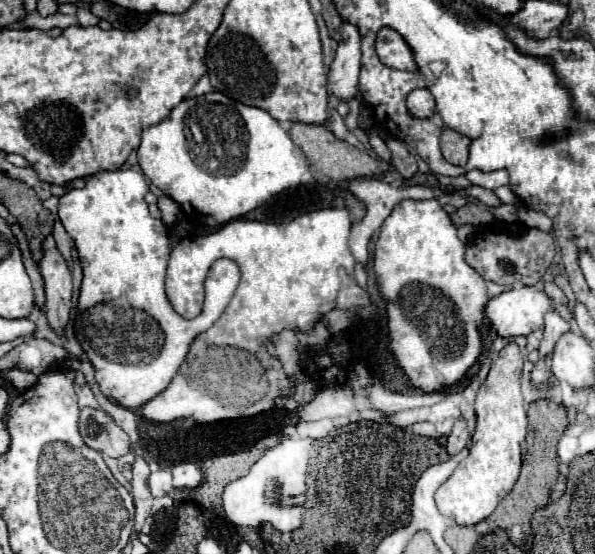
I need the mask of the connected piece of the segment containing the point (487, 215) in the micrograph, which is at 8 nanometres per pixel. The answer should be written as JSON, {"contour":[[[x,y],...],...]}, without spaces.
{"contour":[[[467,202],[465,206],[461,206],[453,216],[451,216],[453,224],[455,226],[463,226],[463,224],[473,224],[473,226],[479,226],[479,224],[485,224],[485,222],[491,222],[493,216],[489,210],[485,210],[481,204],[475,204],[475,202]]]}

